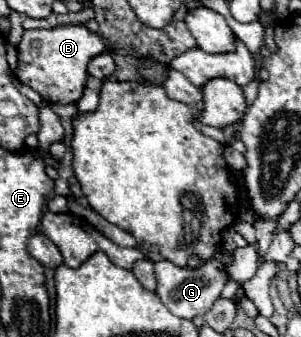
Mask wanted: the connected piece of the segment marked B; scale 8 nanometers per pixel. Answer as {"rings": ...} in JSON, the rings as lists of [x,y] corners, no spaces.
{"rings":[[[63,24],[49,30],[25,30],[17,48],[17,78],[25,86],[37,90],[51,104],[71,104],[83,96],[87,86],[87,64],[91,58],[107,52],[109,40],[91,32],[85,24]]]}

